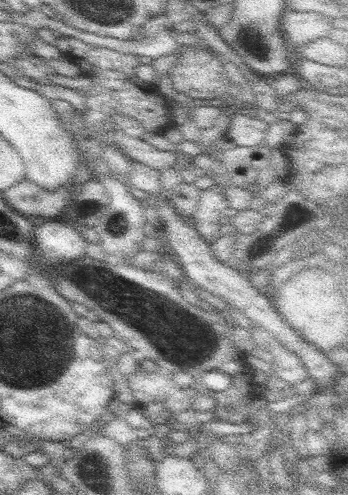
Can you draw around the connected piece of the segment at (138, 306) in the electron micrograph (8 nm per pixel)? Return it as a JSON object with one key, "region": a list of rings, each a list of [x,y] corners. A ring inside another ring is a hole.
{"region":[[[83,256],[57,264],[57,268],[49,270],[49,275],[65,300],[85,305],[102,326],[109,323],[109,327],[111,325],[115,331],[115,337],[129,345],[129,353],[140,364],[153,359],[157,365],[155,371],[147,372],[139,368],[128,377],[138,408],[153,402],[165,402],[172,415],[193,409],[199,395],[209,395],[216,400],[217,405],[212,411],[217,419],[243,423],[249,418],[248,404],[265,392],[262,378],[235,346],[231,338],[233,326],[225,320],[224,310],[209,311],[209,307],[182,292],[176,285],[175,273],[171,271],[175,270],[160,267],[137,269],[131,262],[99,261]],[[213,370],[231,376],[230,386],[222,392],[208,389],[203,382],[205,373]],[[177,372],[193,375],[193,383],[185,388],[175,384],[173,376]],[[229,405],[233,405],[233,411],[229,411]]]}

